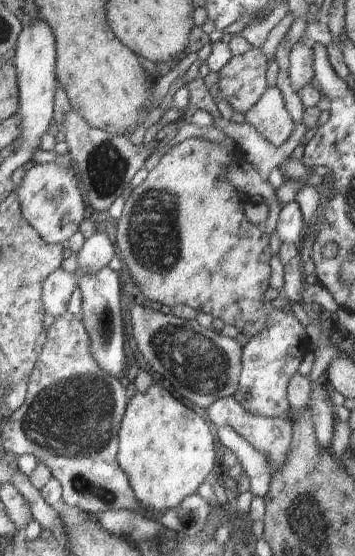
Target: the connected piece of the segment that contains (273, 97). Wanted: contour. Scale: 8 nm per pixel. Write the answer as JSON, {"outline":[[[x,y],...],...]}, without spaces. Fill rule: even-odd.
{"outline":[[[277,87],[267,88],[265,93],[261,95],[261,99],[255,103],[245,116],[245,124],[251,125],[253,129],[257,129],[261,133],[263,139],[267,139],[273,147],[281,147],[285,141],[291,137],[291,133],[295,129],[297,123],[293,121],[291,115],[287,112],[285,108],[285,102],[283,102],[283,96],[281,90]]]}

